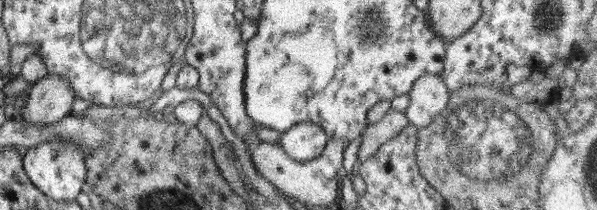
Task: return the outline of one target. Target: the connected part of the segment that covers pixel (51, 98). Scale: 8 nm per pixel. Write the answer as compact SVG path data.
M47 75L30 85L29 91L26 106L16 114L26 127L48 127L72 114L75 99L67 81L59 75Z

